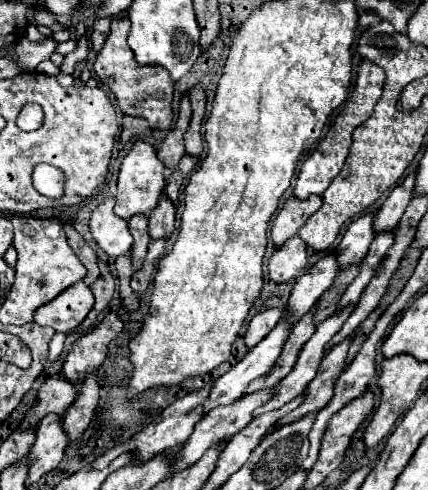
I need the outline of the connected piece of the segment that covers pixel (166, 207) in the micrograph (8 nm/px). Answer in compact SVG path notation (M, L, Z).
M163 195L159 205L149 215L151 239L167 239L175 229L175 205Z

